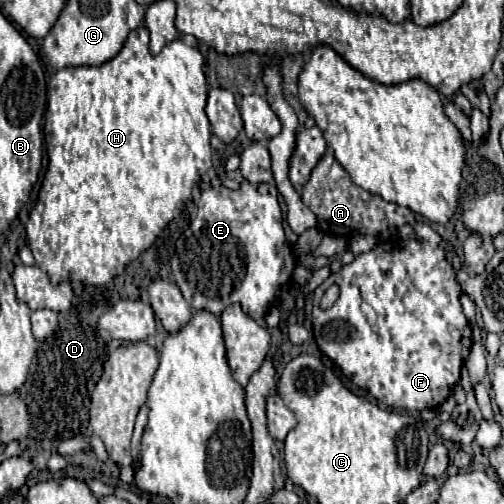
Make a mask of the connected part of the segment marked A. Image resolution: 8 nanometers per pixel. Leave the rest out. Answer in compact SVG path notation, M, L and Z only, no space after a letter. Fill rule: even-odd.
M331 149L325 151L323 159L311 171L309 181L303 185L301 199L315 213L317 227L325 235L333 235L333 237L377 235L387 229L399 229L406 224L413 226L416 223L415 214L409 208L389 203L389 201L381 199L379 195L359 189L353 183L353 179L349 177L349 173L337 163Z

